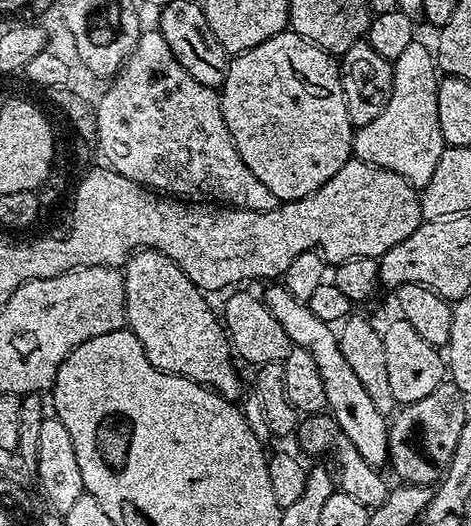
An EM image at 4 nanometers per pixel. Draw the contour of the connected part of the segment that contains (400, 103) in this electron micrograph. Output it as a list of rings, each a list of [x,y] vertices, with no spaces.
[[[415,40],[412,44],[408,44],[408,48],[404,48],[404,52],[400,53],[400,56],[392,62],[392,65],[394,67],[394,79],[392,80],[392,92],[390,93],[388,104],[384,108],[384,112],[380,116],[376,116],[376,120],[372,120],[372,124],[360,126],[355,129],[353,157],[359,162],[367,162],[373,166],[379,166],[385,170],[396,172],[399,176],[401,176],[401,178],[408,180],[411,186],[421,188],[428,184],[428,180],[432,180],[432,172],[436,172],[436,160],[440,160],[443,150],[447,147],[444,136],[440,132],[440,116],[436,112],[436,96],[438,95],[440,70],[436,65],[436,58],[432,53],[431,47],[429,50],[429,48],[422,43],[422,40]]]

